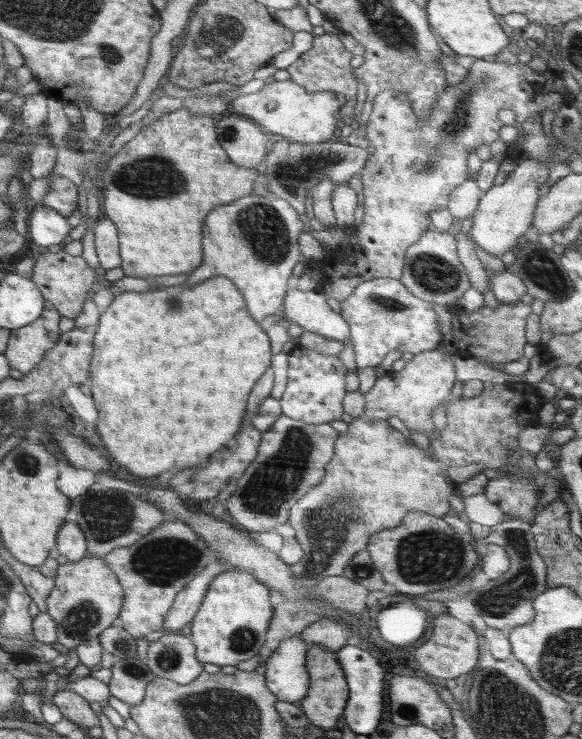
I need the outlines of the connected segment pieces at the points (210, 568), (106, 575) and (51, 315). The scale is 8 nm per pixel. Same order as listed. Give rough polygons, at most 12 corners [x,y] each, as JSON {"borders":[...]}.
{"borders":[[[214,560],[178,592],[163,626],[183,630],[210,582],[231,564]],[[103,557],[57,568],[46,598],[57,645],[117,623],[123,588]],[[48,301],[30,325],[12,329],[3,355],[24,375],[61,338]]]}

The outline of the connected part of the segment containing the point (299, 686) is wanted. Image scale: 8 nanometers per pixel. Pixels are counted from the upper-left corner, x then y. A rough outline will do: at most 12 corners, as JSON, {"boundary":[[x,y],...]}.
{"boundary":[[302,634],[266,660],[265,682],[278,701],[298,703],[310,688]]}

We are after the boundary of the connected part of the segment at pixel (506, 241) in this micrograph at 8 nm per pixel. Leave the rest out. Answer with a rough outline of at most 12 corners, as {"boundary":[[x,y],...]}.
{"boundary":[[518,162],[484,192],[468,234],[495,257],[530,235],[548,166]]}

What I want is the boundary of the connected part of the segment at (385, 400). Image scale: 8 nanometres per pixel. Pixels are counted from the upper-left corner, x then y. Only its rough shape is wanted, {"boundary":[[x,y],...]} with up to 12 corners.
{"boundary":[[440,346],[363,394],[364,416],[430,436],[457,380]]}

